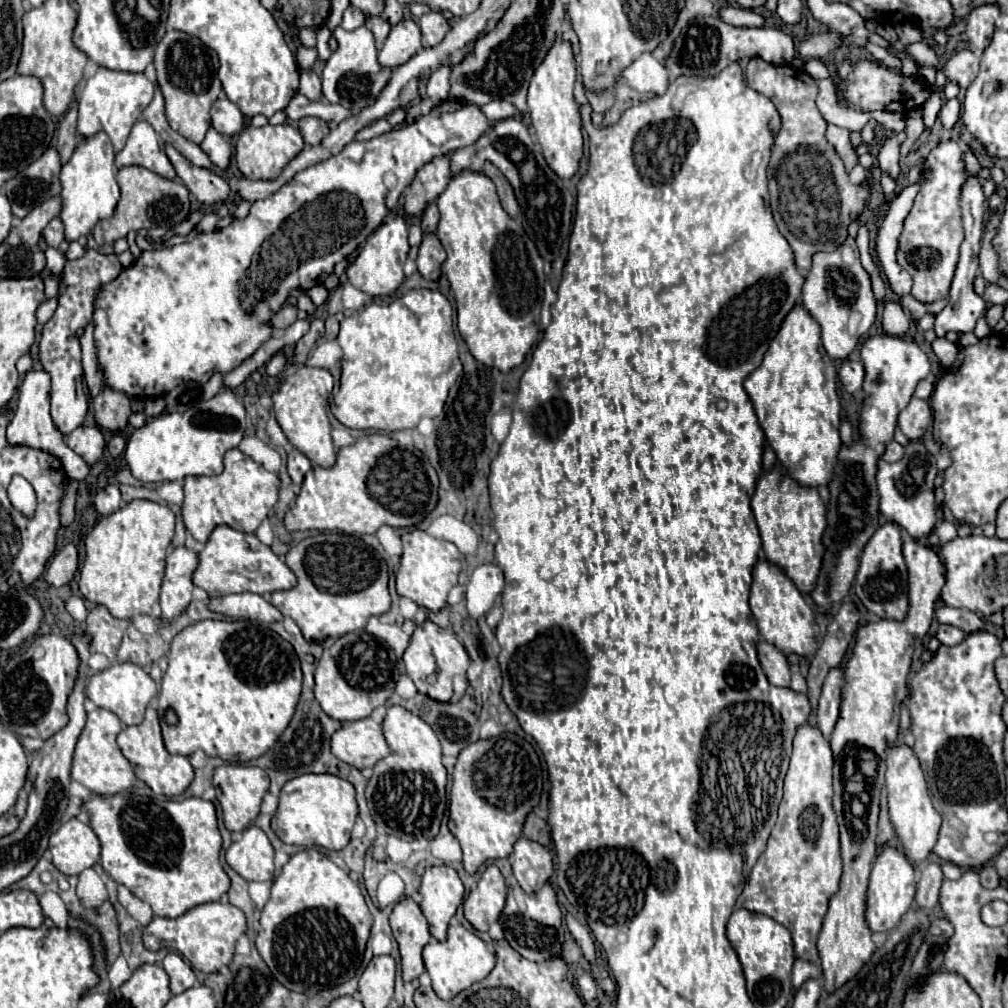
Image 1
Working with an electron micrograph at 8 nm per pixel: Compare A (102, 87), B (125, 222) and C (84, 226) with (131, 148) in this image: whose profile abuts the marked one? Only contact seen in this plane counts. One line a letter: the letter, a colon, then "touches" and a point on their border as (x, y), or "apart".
A: touches (128, 135)
B: touches (148, 170)
C: touches (114, 161)

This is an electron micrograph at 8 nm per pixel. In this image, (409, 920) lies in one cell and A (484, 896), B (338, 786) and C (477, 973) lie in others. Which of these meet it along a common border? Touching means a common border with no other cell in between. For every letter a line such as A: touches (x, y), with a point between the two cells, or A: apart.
A: apart
B: apart
C: touches (421, 953)

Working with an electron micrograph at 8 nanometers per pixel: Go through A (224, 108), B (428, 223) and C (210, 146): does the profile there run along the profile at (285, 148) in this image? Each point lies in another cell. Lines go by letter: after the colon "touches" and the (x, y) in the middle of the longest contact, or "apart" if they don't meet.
A: touches (241, 130)
B: apart
C: touches (232, 151)

